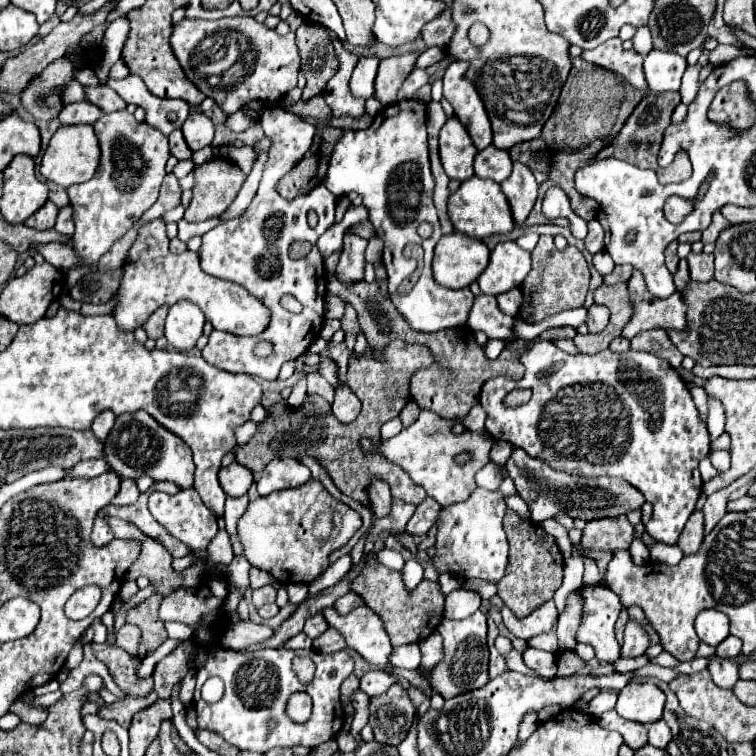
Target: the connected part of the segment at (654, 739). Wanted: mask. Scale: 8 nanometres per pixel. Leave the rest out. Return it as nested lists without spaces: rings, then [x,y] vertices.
[[[656,721],[652,725],[648,725],[648,743],[652,743],[652,747],[658,747],[658,749],[664,749],[670,739],[672,739],[672,733],[668,729],[668,725],[664,721]]]

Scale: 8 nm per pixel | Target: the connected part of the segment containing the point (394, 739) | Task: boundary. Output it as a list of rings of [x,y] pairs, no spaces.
[[[392,685],[388,693],[374,697],[370,701],[370,727],[378,743],[398,747],[408,735],[412,721],[416,717],[416,707],[412,705],[408,691],[402,685]]]

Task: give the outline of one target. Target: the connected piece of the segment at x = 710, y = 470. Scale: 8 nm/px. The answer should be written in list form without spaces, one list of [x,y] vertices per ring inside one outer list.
[[[710,453],[703,458],[699,464],[699,471],[702,477],[703,482],[709,481],[710,479],[719,475],[719,471],[717,471],[711,464],[709,459]]]

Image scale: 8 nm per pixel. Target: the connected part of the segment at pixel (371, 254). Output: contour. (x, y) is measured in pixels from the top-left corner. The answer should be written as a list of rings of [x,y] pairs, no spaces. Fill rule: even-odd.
[[[374,235],[368,241],[368,247],[366,247],[366,261],[368,263],[376,263],[380,257],[382,257],[382,241]]]

